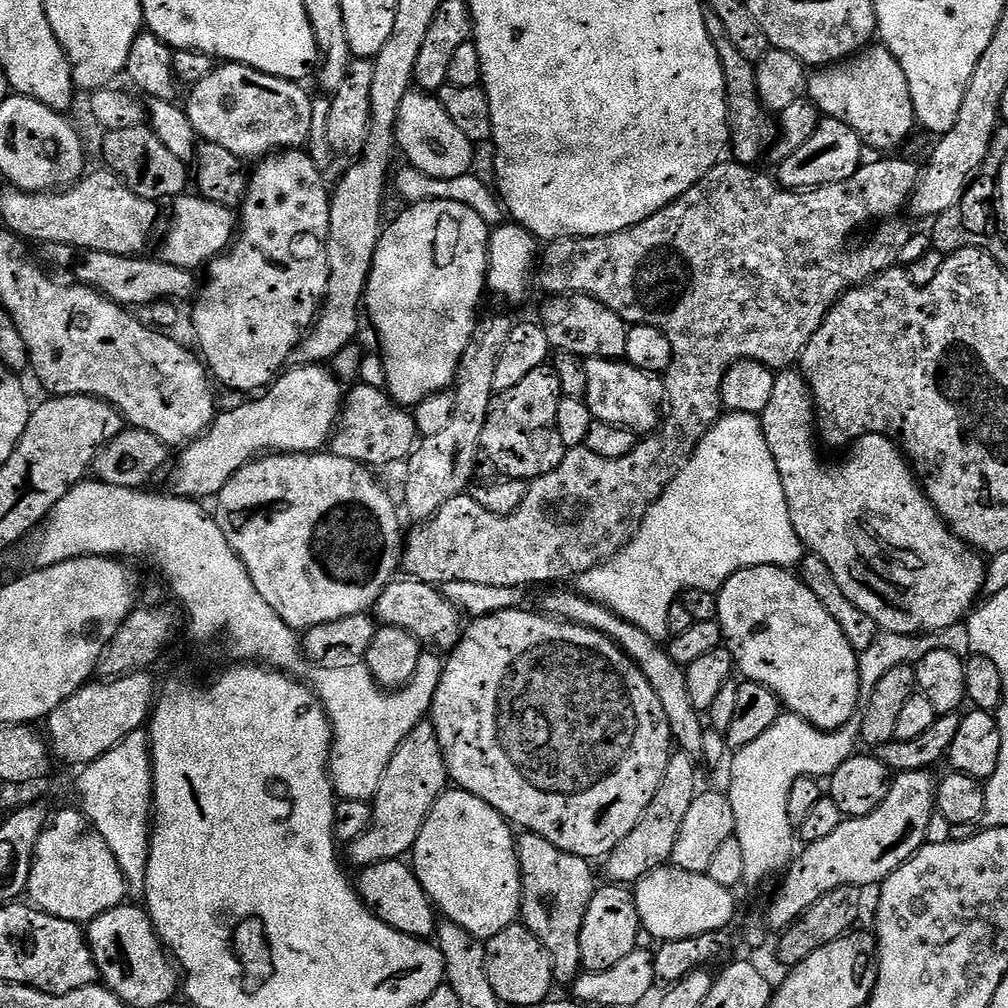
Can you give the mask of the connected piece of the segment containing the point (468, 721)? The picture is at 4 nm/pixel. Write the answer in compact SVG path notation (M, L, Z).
M524 606L503 608L489 616L475 617L469 623L472 625L463 629L456 647L447 653L444 660L442 682L438 682L438 690L434 694L430 722L442 746L448 779L459 791L482 798L482 802L494 806L494 810L498 810L498 814L502 814L509 824L524 832L538 834L546 838L546 842L554 842L558 850L566 850L566 854L574 854L589 862L600 862L610 855L618 842L622 842L622 838L626 838L626 834L630 834L630 830L634 830L634 826L640 824L650 806L666 774L666 762L674 751L670 722L666 722L662 702L658 702L658 694L650 690L650 682L646 682L639 664L624 653L619 644L601 632L578 624L565 624L554 616L539 611L527 612L526 609Z

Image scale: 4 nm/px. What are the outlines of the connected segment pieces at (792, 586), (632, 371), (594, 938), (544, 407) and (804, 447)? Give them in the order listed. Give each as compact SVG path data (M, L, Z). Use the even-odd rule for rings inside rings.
M772 564L770 566L758 566L757 568L741 568L739 572L734 573L724 583L723 588L719 589L718 623L721 630L724 631L723 643L730 650L735 671L739 675L741 672L745 681L766 686L766 690L770 690L777 696L781 705L791 715L810 722L815 728L820 728L824 732L837 732L839 728L844 728L847 724L853 723L854 717L862 704L858 653L852 649L850 642L846 642L846 634L842 634L842 626L838 626L838 622L834 622L834 618L830 618L826 606L822 606L822 602L818 602L818 598L814 598L814 594L810 594L810 590L800 581L799 575L795 571L786 568L775 568Z
M585 359L586 394L593 420L610 422L637 434L651 434L660 427L666 412L664 381L655 372L638 370L624 360Z
M609 883L607 887L597 887L586 910L586 922L582 922L582 962L590 972L610 970L610 966L615 966L621 958L626 958L626 954L636 948L636 939L641 930L633 889L614 883Z
M550 366L533 370L518 386L510 386L510 390L497 392L486 414L486 426L482 426L480 460L510 480L531 482L550 474L560 465L566 451L556 425L561 399L560 383Z
M780 370L776 372L776 381L774 382L774 391L770 397L770 403L762 414L762 423L764 425L764 437L770 446L770 454L774 454L778 474L782 478L782 490L786 494L786 506L790 510L790 522L798 534L798 538L804 544L805 549L811 555L822 558L826 566L830 566L830 574L834 574L842 594L858 606L858 610L870 614L874 622L885 632L894 634L906 634L907 636L918 636L930 632L944 632L950 626L961 623L977 607L984 591L984 569L986 560L976 549L968 547L963 540L959 540L952 529L945 524L944 519L936 512L936 507L928 500L928 495L920 487L916 473L912 471L905 455L896 447L895 440L888 439L887 436L878 436L869 434L855 441L847 449L848 457L841 464L823 464L820 456L816 453L816 444L818 445L818 432L816 423L816 409L812 403L812 391L808 389L808 383L804 376L798 370Z

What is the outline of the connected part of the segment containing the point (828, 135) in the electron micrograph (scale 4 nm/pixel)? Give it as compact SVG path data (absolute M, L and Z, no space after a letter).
M821 119L818 130L814 130L810 142L806 142L802 150L794 150L790 158L779 161L777 168L780 169L774 172L775 179L780 187L793 190L821 188L834 182L846 182L846 178L850 178L860 169L865 147L860 135L850 126L846 126L846 122Z

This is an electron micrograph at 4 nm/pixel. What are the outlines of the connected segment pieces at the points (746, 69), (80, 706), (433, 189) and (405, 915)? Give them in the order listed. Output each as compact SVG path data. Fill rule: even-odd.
M705 11L704 17L710 42L714 42L714 50L718 50L718 58L722 62L722 74L726 82L731 159L738 164L759 165L759 160L769 155L772 145L778 139L777 121L773 113L769 112L760 101L755 67L746 58L742 58L742 53L734 47L734 42L730 42L730 37L726 35L718 14Z
M151 671L131 672L129 676L117 676L109 679L104 684L89 682L74 693L66 702L62 702L46 718L48 724L47 739L50 741L50 751L57 761L65 760L68 764L83 766L102 758L106 750L118 746L122 738L141 731L149 723L153 707L158 699L158 684L152 677Z
M484 140L481 144L475 145L472 149L472 170L471 173L463 175L461 178L436 179L422 174L411 166L404 167L397 178L395 175L394 186L406 197L407 201L418 200L442 200L454 201L459 204L470 206L472 210L490 228L499 227L505 223L506 212L497 196L497 193L490 187L496 182L496 148L491 140ZM488 184L488 187L485 185Z
M404 860L378 862L374 866L363 869L359 876L358 891L361 900L372 911L373 916L376 916L382 922L386 922L386 926L390 926L407 936L416 936L419 940L428 940L435 933L438 927L438 919L436 920L436 916L438 917L437 909L429 900L428 895L424 893L424 887L418 882L415 871Z

